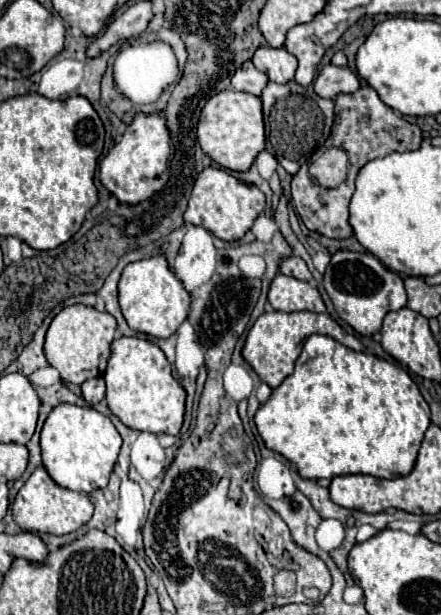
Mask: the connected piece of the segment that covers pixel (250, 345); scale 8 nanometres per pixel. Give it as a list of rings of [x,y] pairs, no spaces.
[[[271,311],[271,313],[263,313],[255,321],[251,331],[247,333],[247,341],[245,341],[245,347],[243,347],[243,357],[249,361],[249,365],[255,369],[255,373],[261,377],[261,381],[265,381],[271,389],[275,389],[293,373],[293,367],[295,367],[295,361],[297,361],[297,357],[299,357],[299,353],[303,349],[303,343],[313,333],[329,335],[329,337],[337,339],[339,343],[343,343],[349,349],[365,351],[365,345],[355,335],[349,335],[327,313],[311,313],[311,311],[283,313],[283,311]]]

